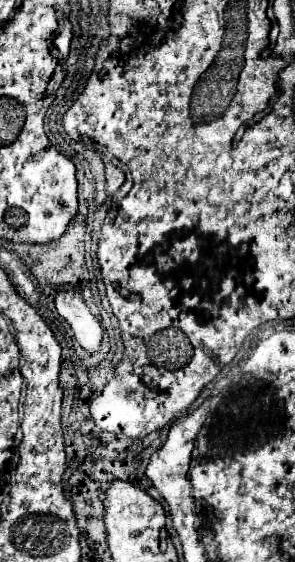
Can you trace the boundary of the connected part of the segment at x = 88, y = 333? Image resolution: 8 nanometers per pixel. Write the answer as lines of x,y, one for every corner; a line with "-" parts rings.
72,284
58,286
56,290
56,310
72,326
76,340
88,352
96,352
102,340
102,328
90,308
86,306
82,292

